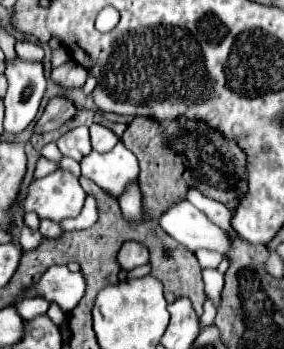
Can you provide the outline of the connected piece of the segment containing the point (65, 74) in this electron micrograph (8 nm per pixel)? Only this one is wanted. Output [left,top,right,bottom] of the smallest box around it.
[51,61,87,89]

